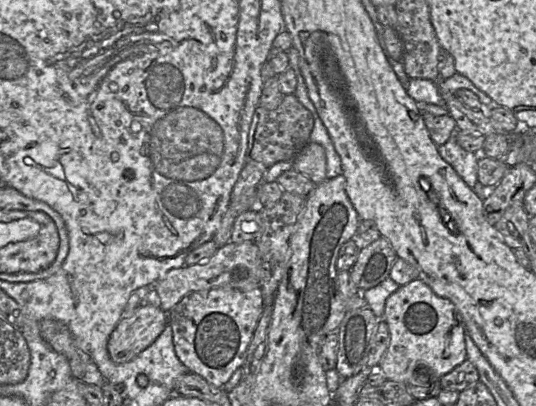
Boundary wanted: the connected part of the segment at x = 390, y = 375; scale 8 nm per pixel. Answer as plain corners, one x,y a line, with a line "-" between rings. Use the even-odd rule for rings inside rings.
419,278
400,286
385,304
383,319
386,322
390,343
383,354
379,370
387,380
409,385
429,385
431,379
440,379
467,359
465,344
466,328
462,316
453,302
438,296

